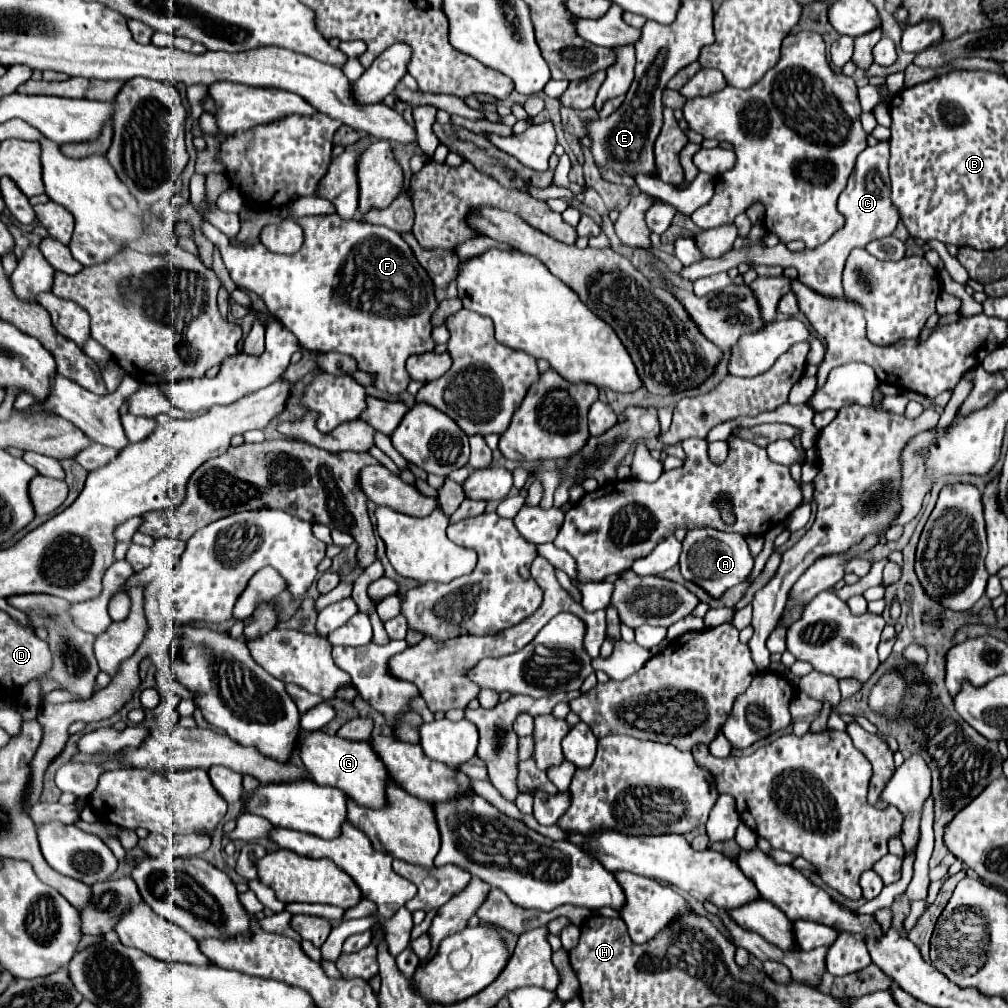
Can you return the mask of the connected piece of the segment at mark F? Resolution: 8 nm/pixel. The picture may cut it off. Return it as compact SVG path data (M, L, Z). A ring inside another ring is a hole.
M338 215L294 220L304 229L306 239L304 249L294 255L270 253L264 245L232 245L228 237L208 221L202 221L202 235L220 249L234 283L246 291L258 293L268 311L296 335L302 349L314 353L338 351L350 355L356 361L358 371L374 375L376 389L390 395L404 393L410 383L406 359L410 355L428 353L436 345L432 339L430 319L438 309L438 301L430 275L416 261L412 249L400 233L390 231L388 227L376 227L356 219L344 221Z

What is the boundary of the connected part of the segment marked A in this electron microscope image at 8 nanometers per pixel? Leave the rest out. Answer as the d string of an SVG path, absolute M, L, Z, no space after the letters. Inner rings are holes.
M690 529L682 541L680 573L686 581L700 585L712 599L720 599L728 589L746 581L754 567L754 557L740 533L722 533L716 529Z

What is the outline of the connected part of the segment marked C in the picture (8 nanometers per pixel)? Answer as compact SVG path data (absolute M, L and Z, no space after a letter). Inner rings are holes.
M880 141L874 147L866 147L854 167L854 173L842 191L838 199L838 211L846 217L846 225L836 231L826 243L818 245L816 249L804 249L800 253L792 253L786 249L786 245L776 245L776 247L762 247L762 237L766 235L766 227L762 221L754 223L748 241L748 249L732 249L720 259L704 259L698 261L692 267L684 267L680 271L682 277L696 281L698 277L706 277L712 273L726 273L732 267L738 267L740 263L746 263L750 267L756 265L780 265L780 267L796 267L798 269L798 279L804 281L810 289L816 289L816 293L824 293L826 297L842 297L842 269L846 263L848 253L854 247L866 247L874 239L882 239L886 235L892 235L892 231L898 225L898 213L890 201L890 177L888 177L888 159L890 159L890 143Z

